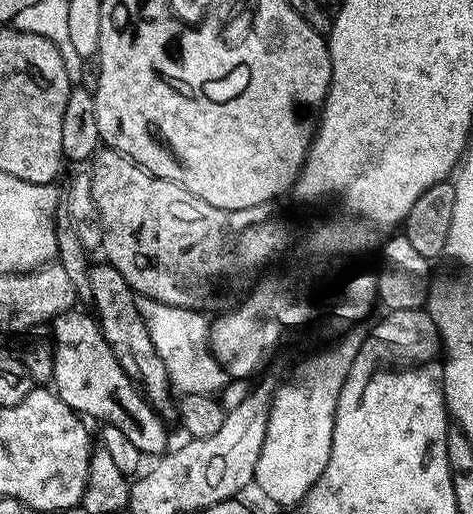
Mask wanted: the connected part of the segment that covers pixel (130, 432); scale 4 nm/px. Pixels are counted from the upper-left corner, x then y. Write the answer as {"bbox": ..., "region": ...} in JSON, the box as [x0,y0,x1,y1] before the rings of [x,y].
{"bbox":[50,309,168,457],"region":[[[72,309],[55,316],[50,324],[51,338],[55,341],[53,353],[53,373],[50,378],[55,382],[55,394],[65,401],[80,416],[92,415],[100,419],[100,424],[121,429],[133,445],[144,456],[158,457],[168,450],[167,427],[164,416],[152,407],[138,383],[121,369],[109,341],[99,328],[98,318],[94,314]]]}

